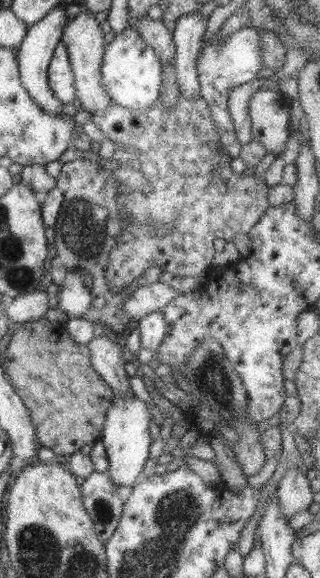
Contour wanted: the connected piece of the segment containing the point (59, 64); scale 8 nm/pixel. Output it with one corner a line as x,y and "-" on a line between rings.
60,43
55,47
47,75
50,90
54,93
54,96
64,103
73,103
77,95
75,80
68,51
64,44

